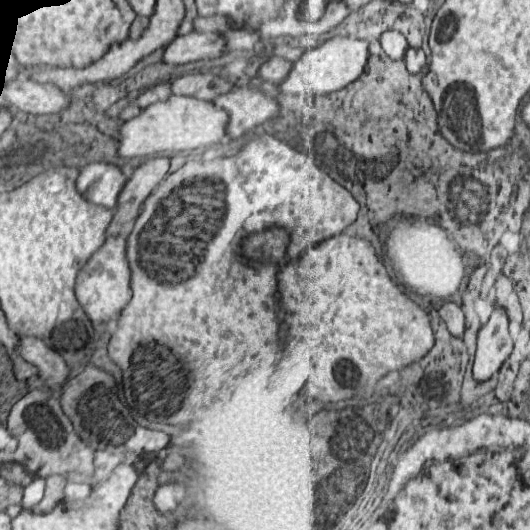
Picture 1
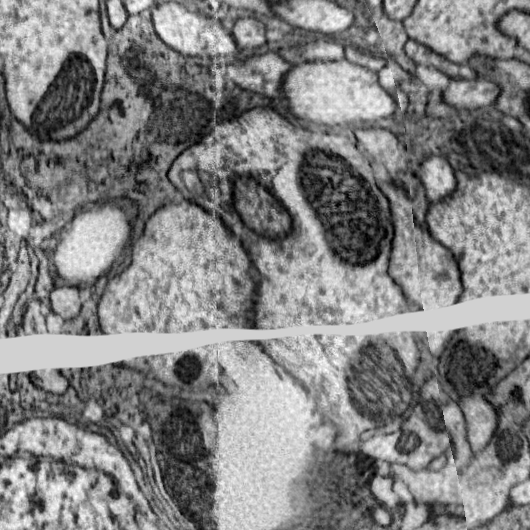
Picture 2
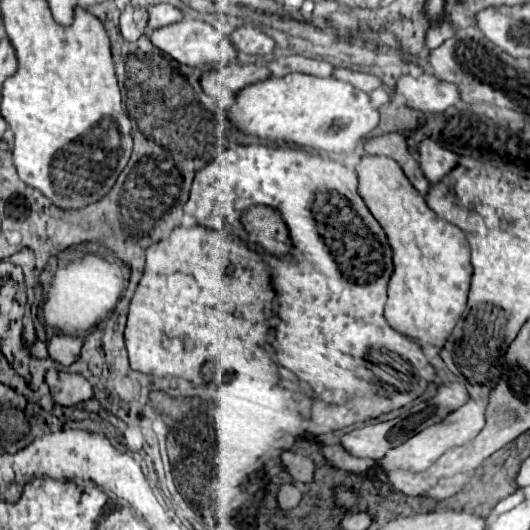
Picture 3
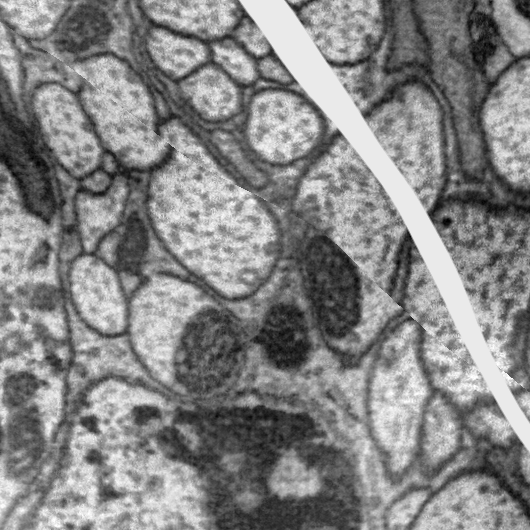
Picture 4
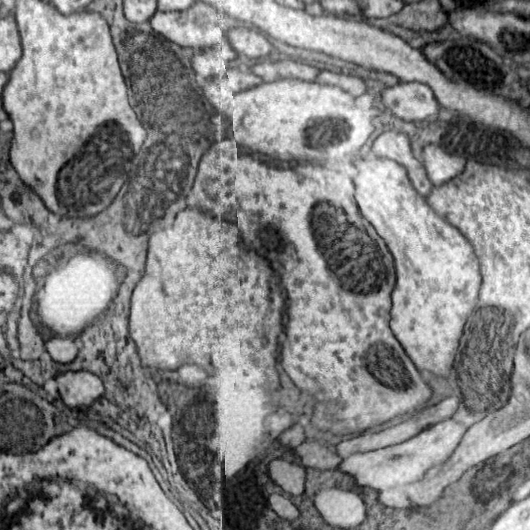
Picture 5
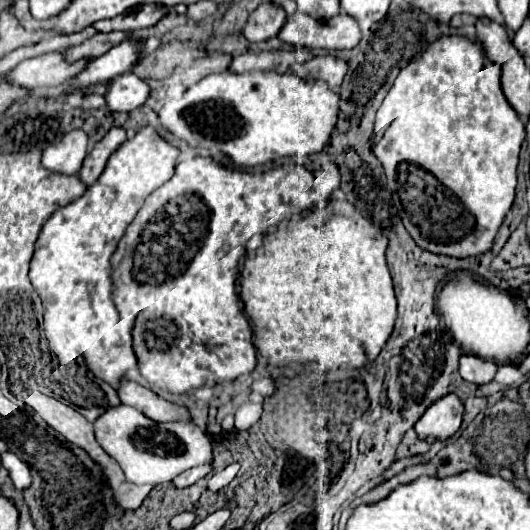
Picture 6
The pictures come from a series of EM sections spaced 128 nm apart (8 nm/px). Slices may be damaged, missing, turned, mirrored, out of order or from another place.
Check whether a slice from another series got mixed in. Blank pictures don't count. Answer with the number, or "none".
4

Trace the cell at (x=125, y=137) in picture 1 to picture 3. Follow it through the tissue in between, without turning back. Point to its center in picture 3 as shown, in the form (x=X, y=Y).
(x=326, y=115)

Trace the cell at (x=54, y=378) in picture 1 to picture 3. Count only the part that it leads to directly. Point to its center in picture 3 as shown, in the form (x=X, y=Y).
(x=420, y=452)

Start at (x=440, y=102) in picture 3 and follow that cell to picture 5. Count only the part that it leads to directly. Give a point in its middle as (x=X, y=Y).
(x=414, y=102)

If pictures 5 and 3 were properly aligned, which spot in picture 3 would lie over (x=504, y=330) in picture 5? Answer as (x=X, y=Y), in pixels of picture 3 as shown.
(x=504, y=320)

